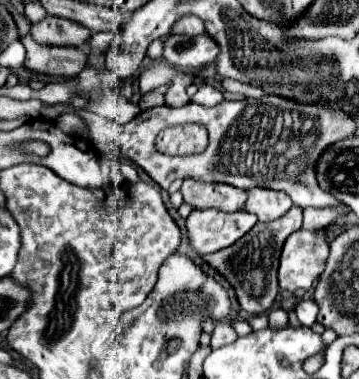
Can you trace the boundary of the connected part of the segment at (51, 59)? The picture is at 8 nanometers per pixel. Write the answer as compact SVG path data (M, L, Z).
M32 35L20 39L26 47L26 63L24 67L34 73L48 73L48 75L78 75L88 57L80 47L42 47L34 43Z

